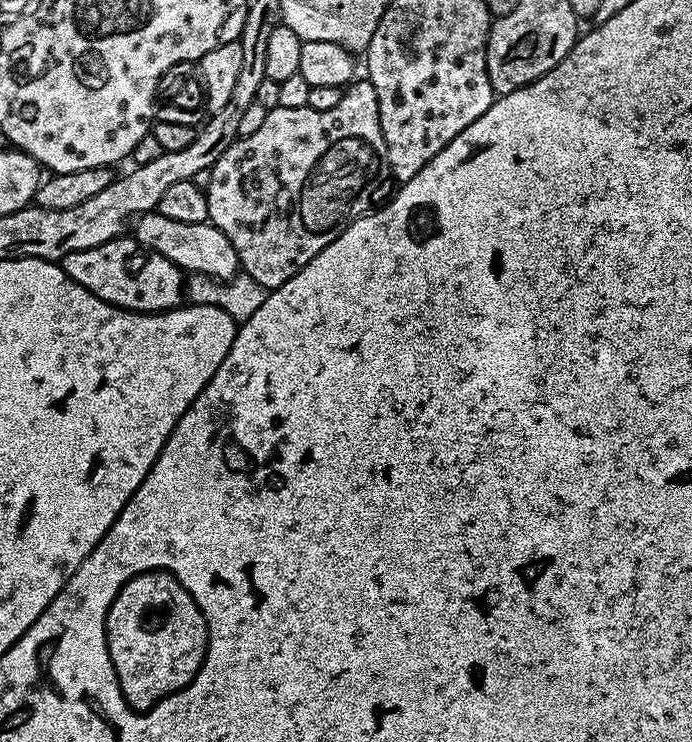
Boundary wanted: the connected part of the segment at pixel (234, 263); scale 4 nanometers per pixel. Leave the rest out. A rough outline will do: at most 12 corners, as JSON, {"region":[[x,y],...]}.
{"region":[[136,217],[134,239],[185,273],[225,282],[240,259],[210,222]]}

